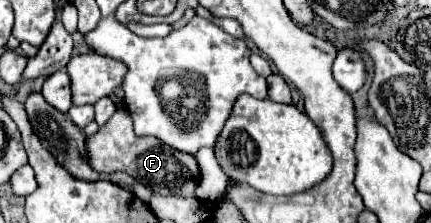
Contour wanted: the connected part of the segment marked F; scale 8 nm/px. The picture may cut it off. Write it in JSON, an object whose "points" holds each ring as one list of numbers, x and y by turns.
{"points":[[119,108,111,120,99,128,97,134,87,138,89,164,99,172,127,172,141,184,149,186,157,194,183,194,193,196,199,184,199,166,193,154,183,154,181,150,171,150,171,146,159,142,155,136,137,136,133,130,131,114]]}

